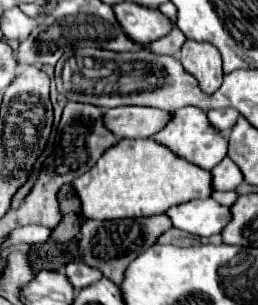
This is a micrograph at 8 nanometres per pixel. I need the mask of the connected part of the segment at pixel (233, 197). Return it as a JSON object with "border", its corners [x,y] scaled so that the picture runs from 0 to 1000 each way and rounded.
{"border":[[[833,626],[826,633],[826,652],[849,659],[857,672],[880,672],[880,679],[895,679],[919,659],[919,646],[926,646],[919,626]]]}

